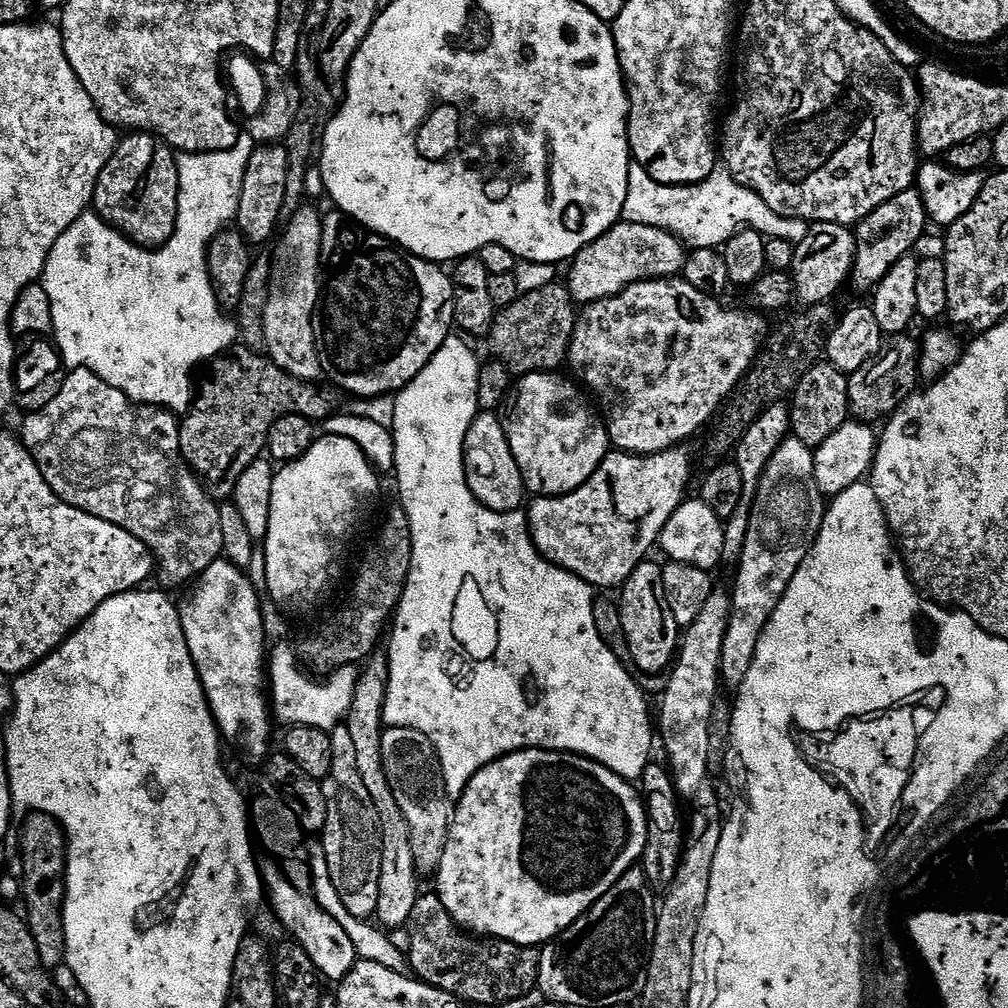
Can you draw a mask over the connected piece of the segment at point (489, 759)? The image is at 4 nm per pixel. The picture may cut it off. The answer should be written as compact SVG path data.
M450 334L442 346L426 362L426 366L404 389L395 397L396 409L392 412L392 436L376 420L367 420L364 416L340 416L333 414L323 421L322 428L329 436L350 438L366 454L373 468L381 473L388 472L396 464L396 484L400 487L402 509L409 518L412 531L413 560L409 570L408 581L401 596L400 604L391 625L392 637L388 640L386 655L388 658L388 693L384 703L384 722L388 728L409 728L418 730L418 734L426 734L436 747L438 772L442 777L442 788L459 798L464 787L472 781L474 774L487 764L493 764L502 756L512 752L520 752L523 748L545 748L547 752L572 752L575 756L585 756L618 774L624 780L636 782L650 766L648 760L652 756L652 736L654 740L654 720L648 717L646 696L636 684L634 678L626 672L622 662L618 662L606 642L598 634L594 624L594 589L582 577L559 568L542 555L534 546L532 531L528 529L527 511L495 512L478 502L466 482L464 469L464 443L466 434L481 411L478 402L478 378L480 377L481 357L472 353L466 344L465 337L460 334Z

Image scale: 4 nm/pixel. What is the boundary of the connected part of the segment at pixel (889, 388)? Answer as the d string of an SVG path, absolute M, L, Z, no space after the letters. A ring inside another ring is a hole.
M895 333L887 335L880 346L880 356L876 361L873 361L869 366L860 368L858 371L849 375L849 413L861 422L875 422L874 420L883 421L890 416L907 400L917 389L919 381L919 345L917 341L913 341L911 335L905 333Z

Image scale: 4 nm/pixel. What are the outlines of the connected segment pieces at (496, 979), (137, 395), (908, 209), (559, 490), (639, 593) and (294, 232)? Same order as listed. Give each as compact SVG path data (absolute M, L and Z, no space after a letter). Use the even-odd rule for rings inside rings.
M435 894L417 895L406 925L406 955L411 975L432 988L440 988L468 1004L496 1004L522 998L537 991L540 948L509 940L477 938L455 924Z
M242 134L238 138L238 142L230 150L222 150L221 152L185 152L183 154L177 155L176 165L178 166L178 178L180 179L180 193L178 194L178 218L176 219L176 229L174 234L169 238L169 240L161 244L159 248L155 250L149 250L143 248L141 244L136 244L132 240L128 240L121 232L116 228L111 228L109 224L106 223L100 216L96 215L95 211L89 210L83 212L67 230L64 231L62 235L58 238L58 242L54 242L54 246L50 250L50 254L46 258L46 266L44 267L44 275L42 277L42 283L44 289L46 290L47 296L50 298L50 314L52 315L52 332L54 333L54 343L56 349L60 352L60 358L64 361L65 369L71 370L74 368L85 368L90 370L94 374L98 374L98 378L102 378L102 382L106 382L110 386L114 386L114 390L122 390L122 394L126 394L126 398L132 401L133 404L153 404L156 408L166 408L170 412L177 414L183 414L188 411L190 405L194 400L194 388L192 390L192 367L195 364L200 364L203 360L211 361L213 358L220 356L221 354L227 352L230 348L237 343L238 340L238 324L235 319L232 320L227 311L222 307L220 300L216 297L216 285L212 283L212 276L208 273L208 248L212 244L212 239L215 236L220 235L221 232L225 231L235 221L236 211L238 210L238 202L240 201L240 195L242 194L242 178L246 178L246 166L250 162L252 157L252 149L254 147L254 141L251 136L247 134Z
M909 190L890 198L878 210L874 210L866 219L855 225L856 263L852 266L851 287L860 292L871 293L877 284L886 278L886 274L900 259L913 251L912 247L920 240L924 227L930 219L924 209L923 198L919 191Z
M535 372L519 377L506 404L508 413L502 416L506 442L510 442L510 454L514 454L514 462L518 462L518 470L522 470L524 487L533 497L565 496L578 490L590 479L594 470L598 470L610 451L608 429L597 409L588 405L589 397L579 387L576 389L566 377L560 375L564 374Z
M658 563L639 564L630 574L630 578L619 589L618 605L621 614L622 628L634 662L643 672L664 674L678 655L682 643L682 629L674 622L670 614L670 602L666 602L666 582L662 582L663 567Z
M302 206L294 215L287 217L275 241L276 256L271 257L272 277L268 283L264 315L264 348L273 363L282 371L305 382L316 382L319 381L319 376L322 376L322 369L320 351L316 349L312 318L316 314L316 305L320 303L320 251L324 221L321 213L318 214L308 207Z

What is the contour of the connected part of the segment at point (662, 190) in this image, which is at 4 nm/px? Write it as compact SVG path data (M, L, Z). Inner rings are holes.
M634 162L628 175L623 219L630 224L665 228L689 249L719 249L735 232L745 228L753 228L765 238L782 238L797 245L806 231L805 221L774 214L757 192L739 184L723 166L717 166L700 184L659 184L642 165Z

